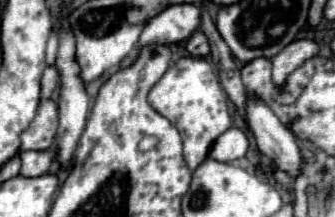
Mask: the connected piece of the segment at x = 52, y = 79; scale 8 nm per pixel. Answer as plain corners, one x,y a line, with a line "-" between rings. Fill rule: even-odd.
47,67
43,71
43,79
41,79
41,99
49,99
55,91
55,85
57,85
57,69
55,67

